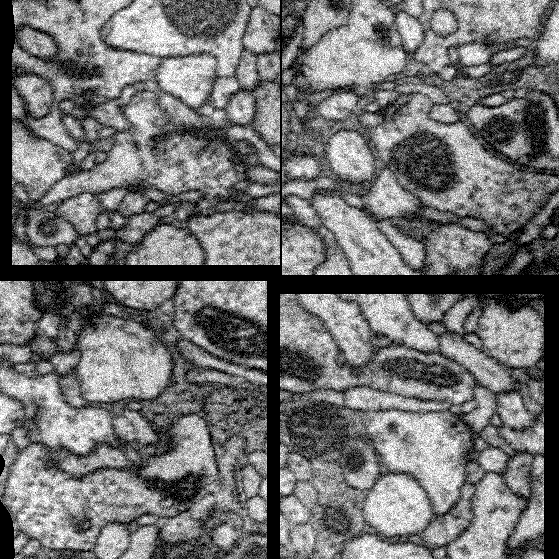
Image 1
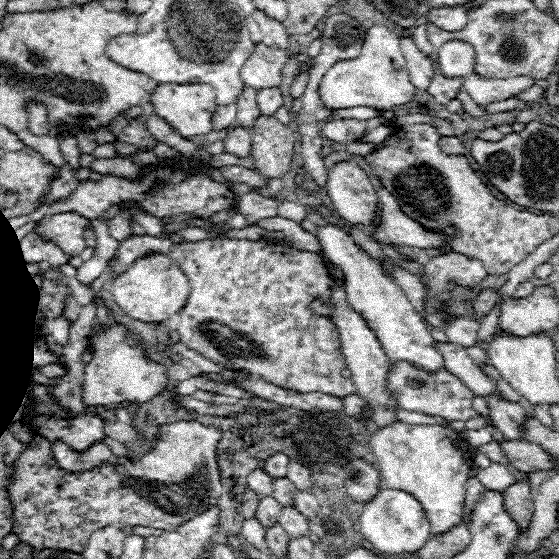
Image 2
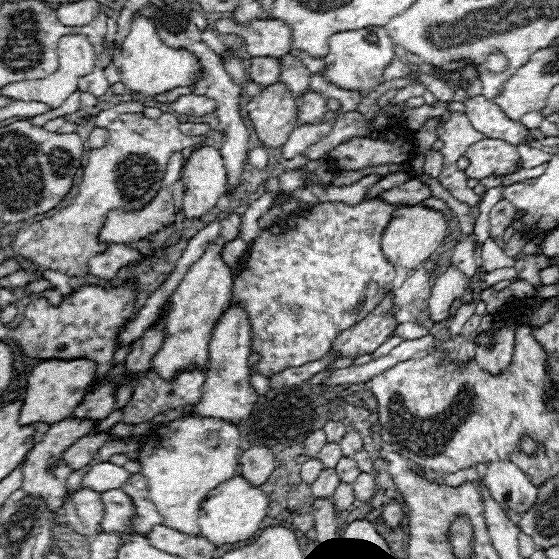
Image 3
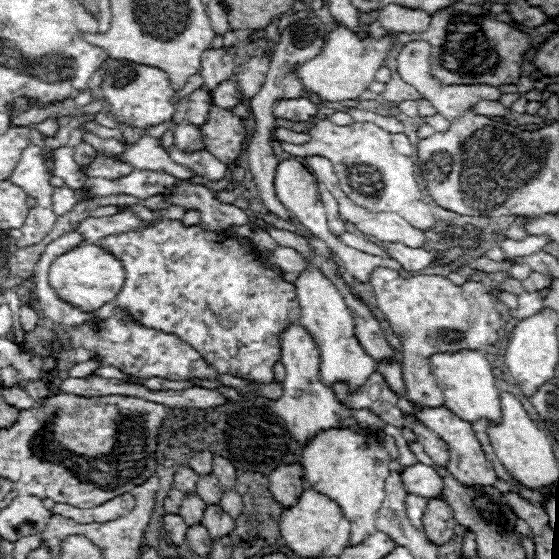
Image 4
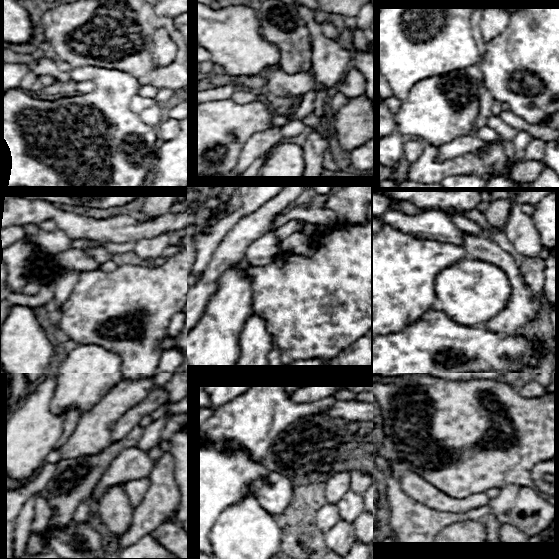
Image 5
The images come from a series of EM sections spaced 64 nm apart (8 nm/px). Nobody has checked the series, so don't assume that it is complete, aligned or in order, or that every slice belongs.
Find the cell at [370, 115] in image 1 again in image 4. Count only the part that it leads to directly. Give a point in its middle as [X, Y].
[283, 135]

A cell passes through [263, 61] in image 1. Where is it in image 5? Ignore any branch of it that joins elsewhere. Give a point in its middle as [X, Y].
[355, 84]

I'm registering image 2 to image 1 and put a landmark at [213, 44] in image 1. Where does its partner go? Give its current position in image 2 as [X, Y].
[212, 71]

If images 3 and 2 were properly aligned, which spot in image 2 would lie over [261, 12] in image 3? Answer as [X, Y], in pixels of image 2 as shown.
[264, 48]

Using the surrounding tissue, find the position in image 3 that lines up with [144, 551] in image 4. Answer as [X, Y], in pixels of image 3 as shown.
[395, 516]

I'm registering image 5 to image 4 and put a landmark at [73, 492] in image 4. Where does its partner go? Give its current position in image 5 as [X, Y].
[470, 479]

